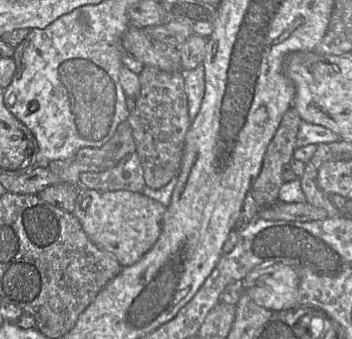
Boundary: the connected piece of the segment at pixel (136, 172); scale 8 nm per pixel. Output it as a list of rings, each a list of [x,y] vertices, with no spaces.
[[[137,152],[126,155],[116,166],[103,172],[80,174],[81,188],[100,192],[127,190],[141,192],[145,187],[144,171]]]

